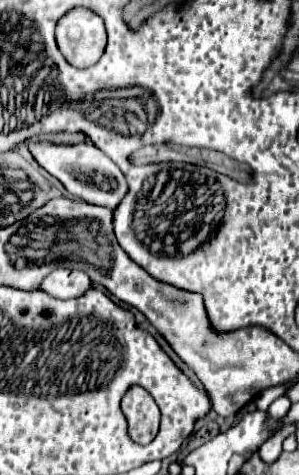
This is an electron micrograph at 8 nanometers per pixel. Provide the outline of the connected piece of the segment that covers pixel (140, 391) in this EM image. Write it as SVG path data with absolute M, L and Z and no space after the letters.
M132 385L122 397L122 411L128 419L130 437L140 445L148 445L160 427L160 409L152 395L144 387Z

